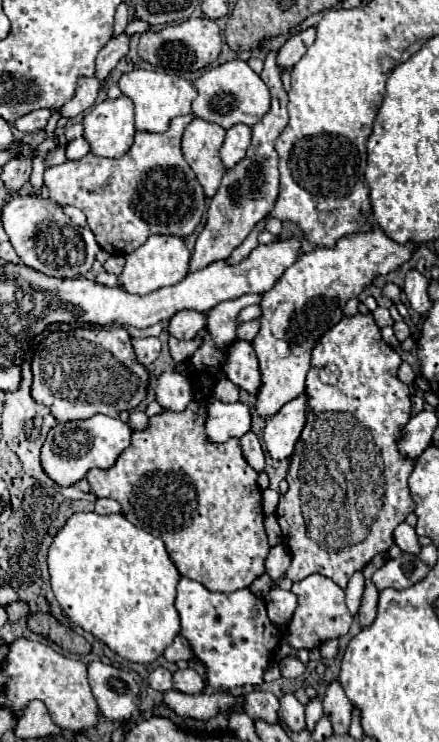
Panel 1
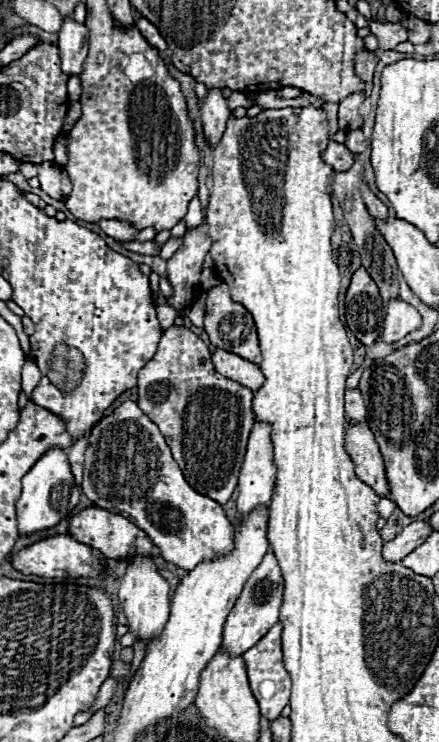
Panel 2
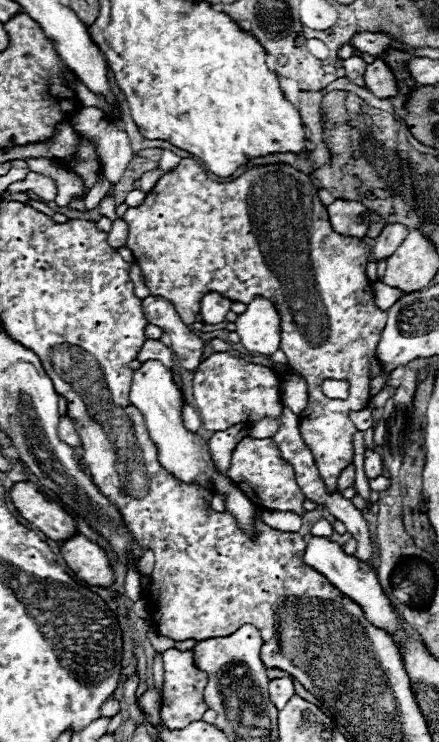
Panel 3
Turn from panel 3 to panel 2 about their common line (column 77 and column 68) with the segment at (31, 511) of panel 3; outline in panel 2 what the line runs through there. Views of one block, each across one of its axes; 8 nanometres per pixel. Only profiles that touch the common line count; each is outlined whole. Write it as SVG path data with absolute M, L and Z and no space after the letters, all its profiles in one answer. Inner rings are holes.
M90 506L90 508L84 508L82 512L74 514L70 518L70 526L68 526L68 534L86 544L86 546L92 546L96 548L98 552L102 552L106 558L130 558L130 556L138 556L138 554L146 554L150 556L154 552L154 544L152 540L138 528L134 526L130 520L126 520L124 516L118 516L118 514L112 514L104 508L98 508L98 506Z

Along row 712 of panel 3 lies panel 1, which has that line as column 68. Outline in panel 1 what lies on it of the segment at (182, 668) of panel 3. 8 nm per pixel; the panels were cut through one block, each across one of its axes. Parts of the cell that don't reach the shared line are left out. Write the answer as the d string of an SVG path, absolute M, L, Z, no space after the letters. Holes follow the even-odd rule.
M194 114L174 118L162 134L136 132L132 148L122 158L86 154L76 162L52 166L44 172L50 200L80 208L98 244L110 254L126 256L152 234L190 236L206 210L204 190L180 150L182 132L192 118Z

